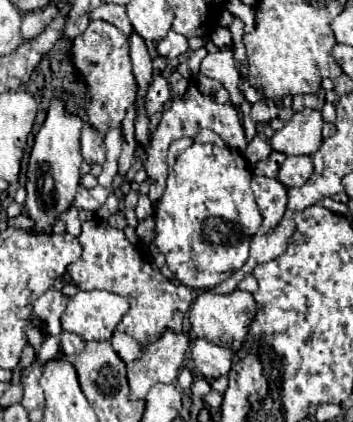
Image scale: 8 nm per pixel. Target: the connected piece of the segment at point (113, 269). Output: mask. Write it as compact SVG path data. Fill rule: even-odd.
M92 219L82 223L78 241L82 245L82 257L66 269L70 277L66 283L72 283L82 291L104 289L128 299L130 309L118 323L118 331L128 333L140 345L148 345L166 329L182 329L184 313L192 305L192 289L186 285L172 285L158 267L140 255L140 251L124 237L124 231L110 227L104 219Z

